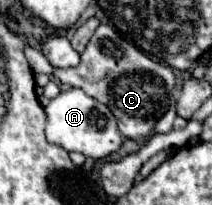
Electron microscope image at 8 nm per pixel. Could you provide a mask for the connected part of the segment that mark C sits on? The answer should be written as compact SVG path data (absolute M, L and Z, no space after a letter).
M111 25L97 27L89 45L81 53L77 67L53 67L51 75L55 75L63 85L79 87L89 97L105 103L115 115L121 135L133 141L145 141L153 133L155 123L167 113L175 89L173 69L149 59L143 51L127 43Z

